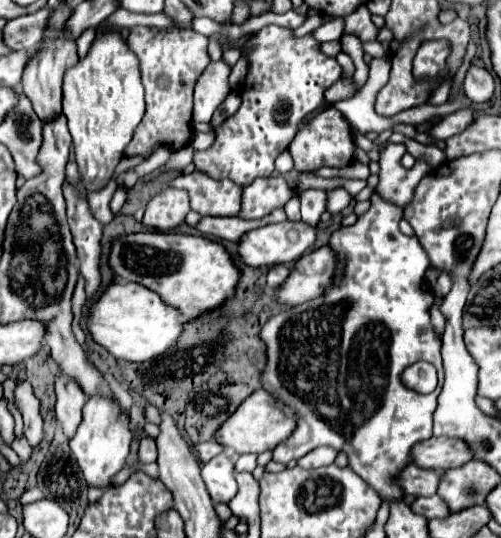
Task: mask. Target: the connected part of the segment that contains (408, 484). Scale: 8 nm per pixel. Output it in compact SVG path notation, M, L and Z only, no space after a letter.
M415 464L405 466L399 476L397 476L397 486L405 494L415 494L415 496L433 496L437 492L439 484L439 472L435 470L421 470Z

